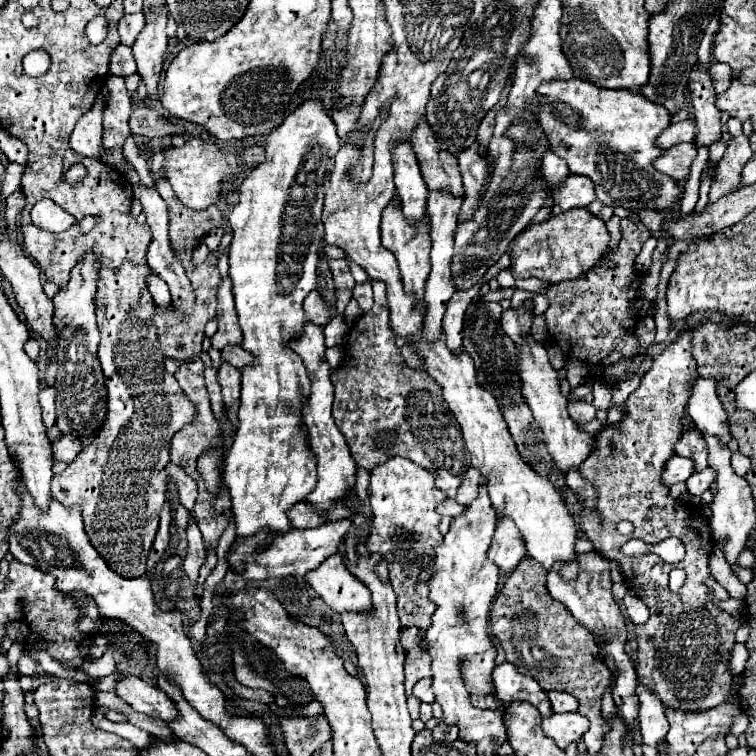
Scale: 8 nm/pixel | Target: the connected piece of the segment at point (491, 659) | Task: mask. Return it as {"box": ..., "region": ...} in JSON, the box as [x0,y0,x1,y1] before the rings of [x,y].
{"box":[463,644,501,710],"region":[[[493,644],[487,652],[469,656],[463,660],[463,680],[467,684],[467,690],[471,694],[471,704],[475,708],[489,708],[497,710],[501,704],[495,698],[495,688],[493,688],[493,668],[495,668],[495,656],[497,656],[497,646]]]}

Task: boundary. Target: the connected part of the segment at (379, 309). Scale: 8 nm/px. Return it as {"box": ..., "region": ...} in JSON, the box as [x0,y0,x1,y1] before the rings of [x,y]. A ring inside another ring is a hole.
{"box":[331,280,471,518],"region":[[[379,280],[371,284],[375,304],[349,328],[345,362],[331,372],[331,382],[335,386],[333,420],[347,438],[357,466],[373,470],[377,464],[383,464],[389,458],[403,456],[433,472],[437,488],[449,496],[443,500],[443,504],[439,504],[437,512],[441,516],[455,518],[465,512],[465,506],[453,498],[463,482],[463,474],[471,466],[471,454],[465,448],[465,440],[459,432],[455,416],[451,416],[451,410],[443,400],[439,384],[435,384],[427,372],[409,368],[401,358],[399,348],[395,346],[397,336],[389,326],[385,284]],[[379,432],[395,432],[395,444],[377,446]]]}

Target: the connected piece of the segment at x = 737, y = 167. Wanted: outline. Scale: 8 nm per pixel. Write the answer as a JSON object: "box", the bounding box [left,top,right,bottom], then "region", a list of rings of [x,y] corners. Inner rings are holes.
{"box":[709,118,753,200],"region":[[[729,118],[727,132],[731,134],[731,142],[727,146],[727,152],[723,154],[717,176],[713,178],[709,200],[719,200],[727,192],[733,192],[739,188],[739,172],[743,170],[743,164],[753,156],[753,150],[749,146],[749,138],[743,134],[743,124],[735,118]]]}

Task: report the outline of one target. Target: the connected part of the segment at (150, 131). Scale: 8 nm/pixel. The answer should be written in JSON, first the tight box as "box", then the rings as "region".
{"box":[129,106,183,138],"region":[[[137,106],[131,112],[131,120],[129,120],[131,132],[139,134],[139,136],[147,136],[147,138],[165,138],[165,136],[183,136],[183,128],[171,124],[169,120],[163,120],[161,114],[157,114],[157,110],[149,108],[149,106]]]}

